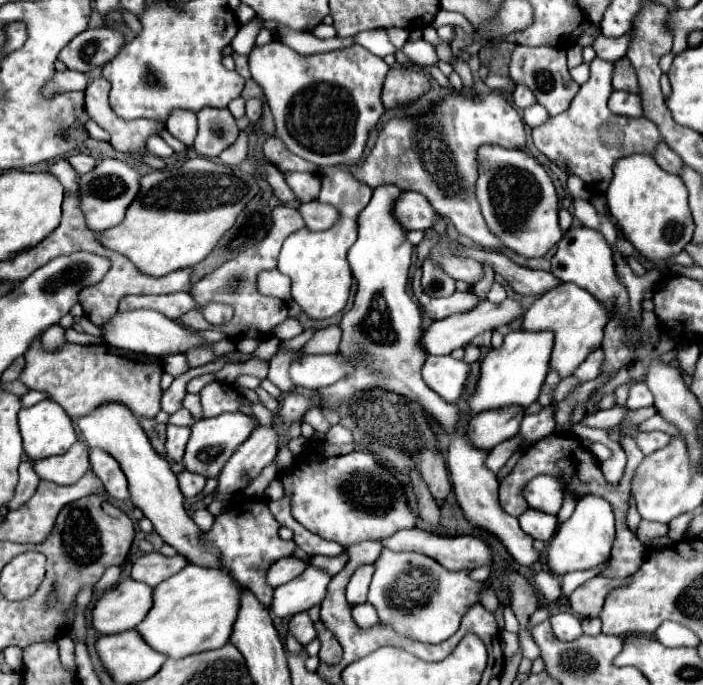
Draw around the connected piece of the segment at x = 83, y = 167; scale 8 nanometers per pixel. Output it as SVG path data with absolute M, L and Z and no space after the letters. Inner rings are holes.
M74 154L68 160L74 166L74 170L78 170L78 174L86 174L88 170L92 170L98 164L98 160L94 156L88 156L88 154Z

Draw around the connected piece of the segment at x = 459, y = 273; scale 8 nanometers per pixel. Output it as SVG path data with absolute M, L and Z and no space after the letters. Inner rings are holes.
M440 258L440 266L454 280L464 280L466 284L476 284L484 276L484 268L478 262L466 258Z

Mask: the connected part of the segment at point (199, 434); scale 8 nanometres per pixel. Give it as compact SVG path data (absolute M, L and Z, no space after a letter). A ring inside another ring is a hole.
M224 412L220 416L208 418L208 420L196 420L192 426L192 436L186 446L184 454L184 466L190 472L202 474L202 472L220 472L228 458L238 450L242 442L248 440L252 430L258 426L256 418L244 412Z

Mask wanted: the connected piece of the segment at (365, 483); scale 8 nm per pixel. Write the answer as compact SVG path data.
M354 450L346 456L314 456L310 462L300 460L288 474L280 478L284 486L284 494L290 496L292 504L292 516L314 534L338 542L342 548L348 548L352 544L364 542L364 540L382 540L392 536L394 532L402 528L414 528L418 522L418 512L410 508L408 496L404 490L404 482L388 470L384 464L380 464L372 452Z

